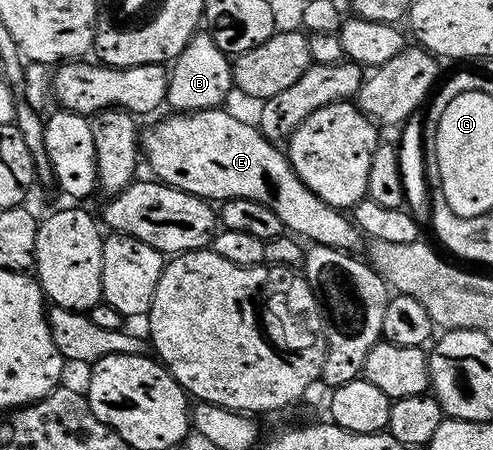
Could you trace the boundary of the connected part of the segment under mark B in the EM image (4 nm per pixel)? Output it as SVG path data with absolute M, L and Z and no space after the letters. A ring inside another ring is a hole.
M198 30L190 38L190 42L186 42L182 54L171 61L168 68L166 104L176 114L218 108L225 103L228 91L231 93L233 88L232 60L229 53L223 52L206 30Z

